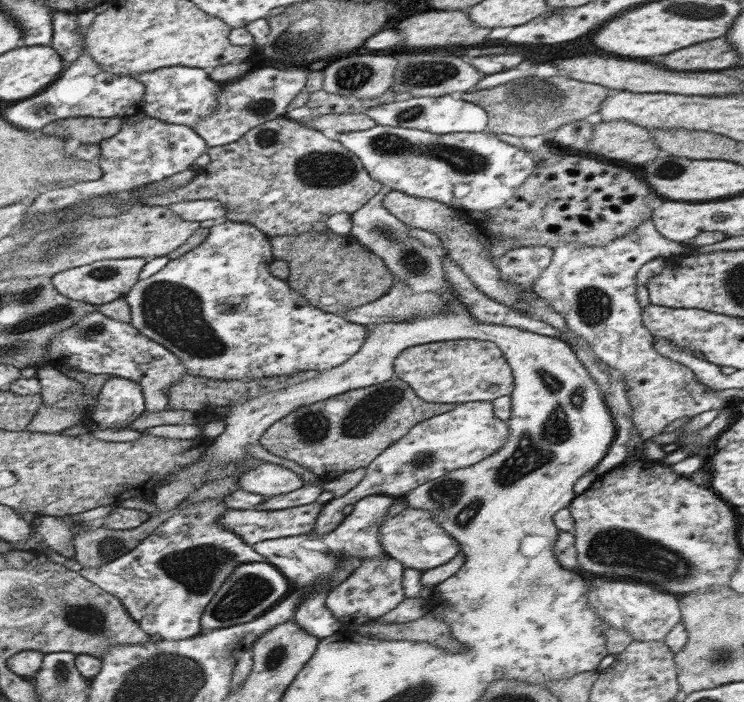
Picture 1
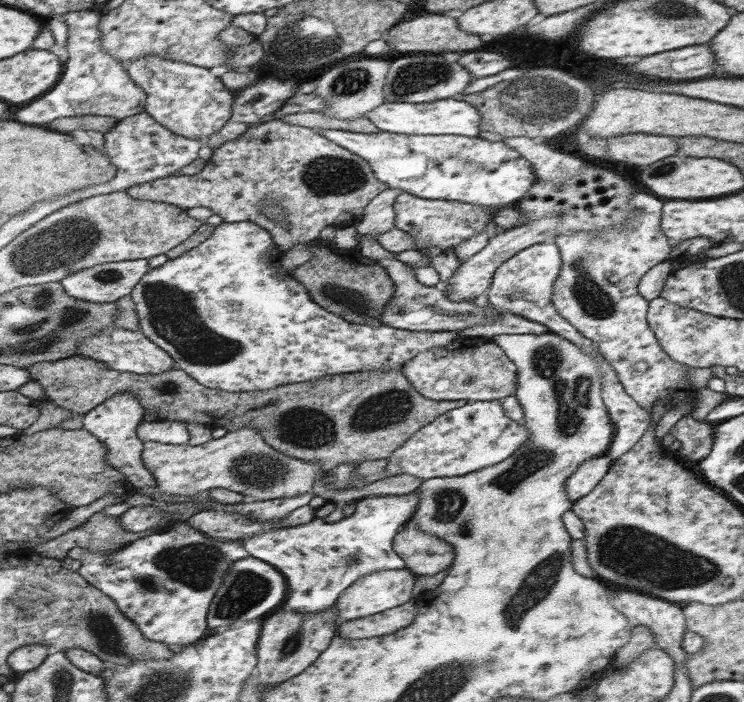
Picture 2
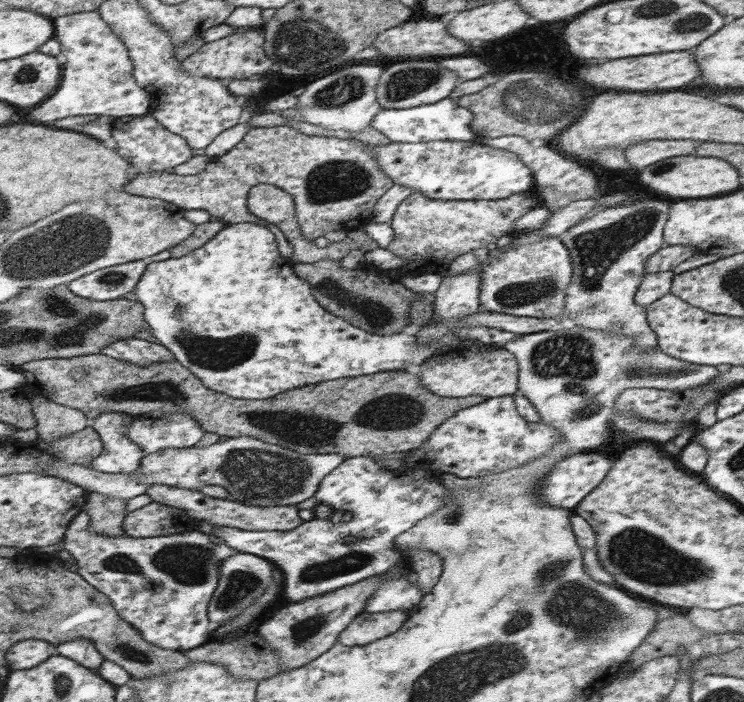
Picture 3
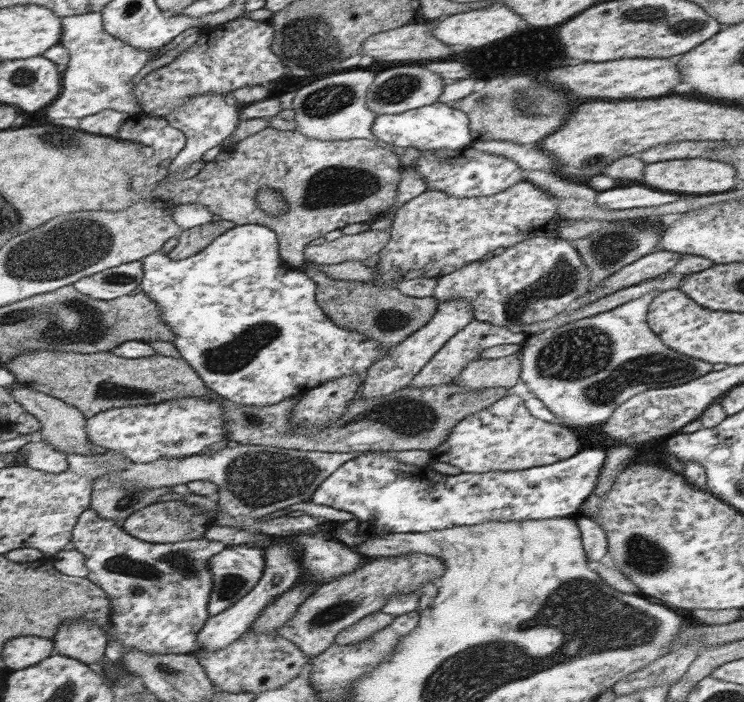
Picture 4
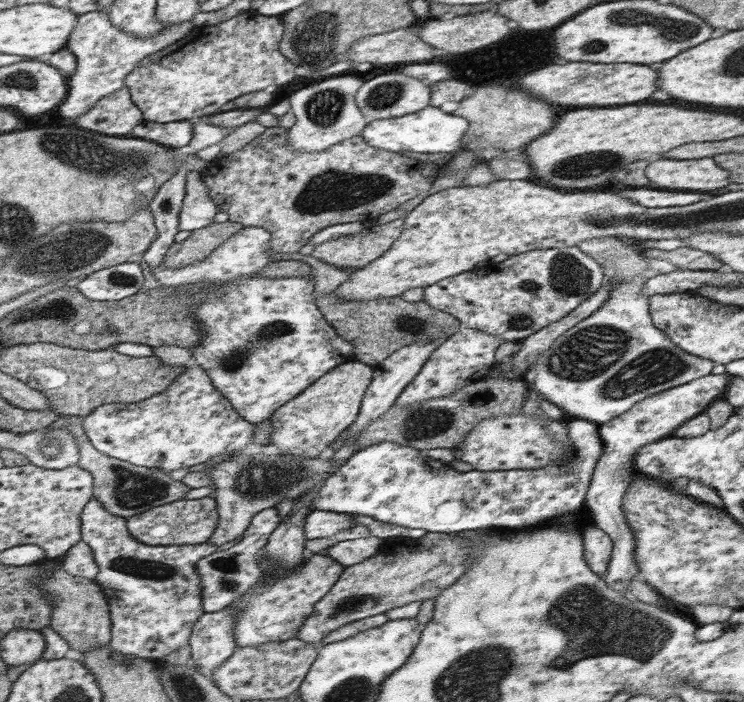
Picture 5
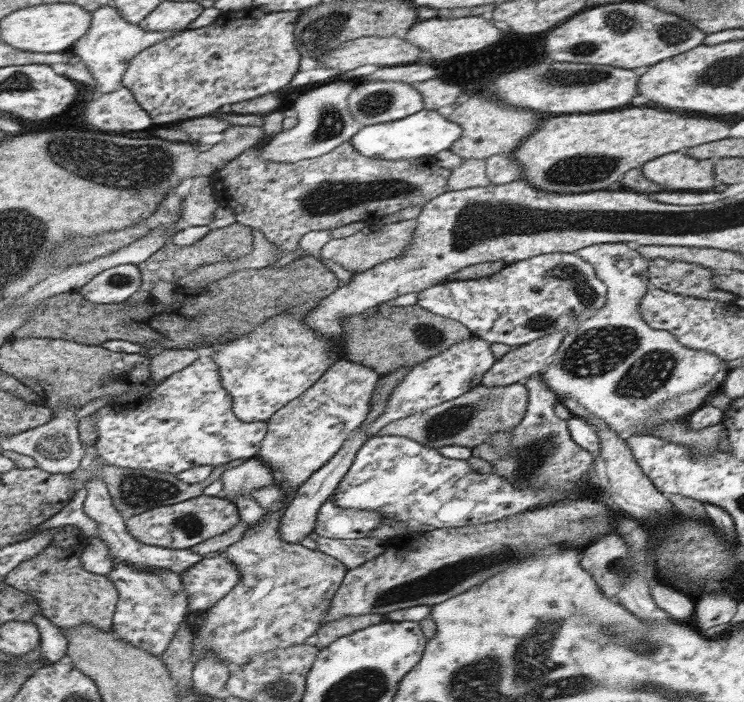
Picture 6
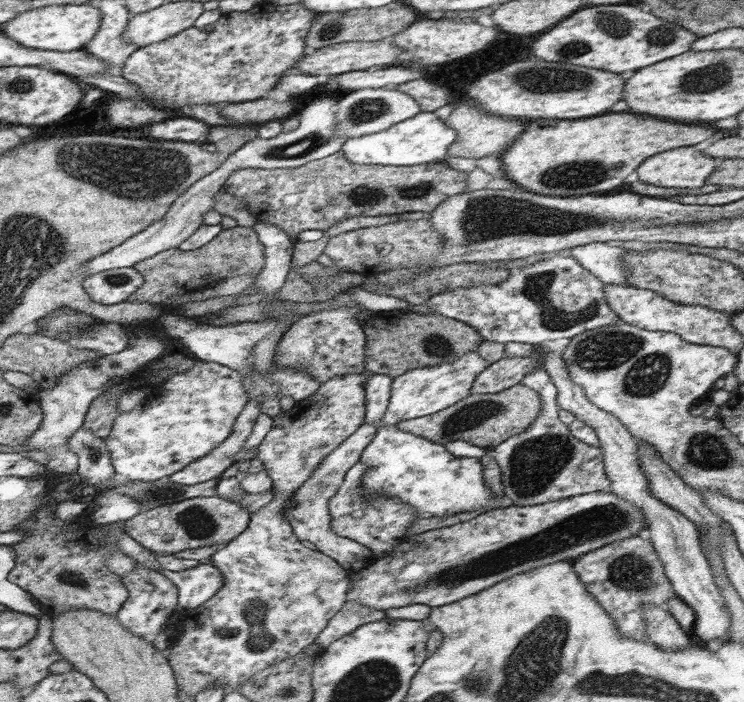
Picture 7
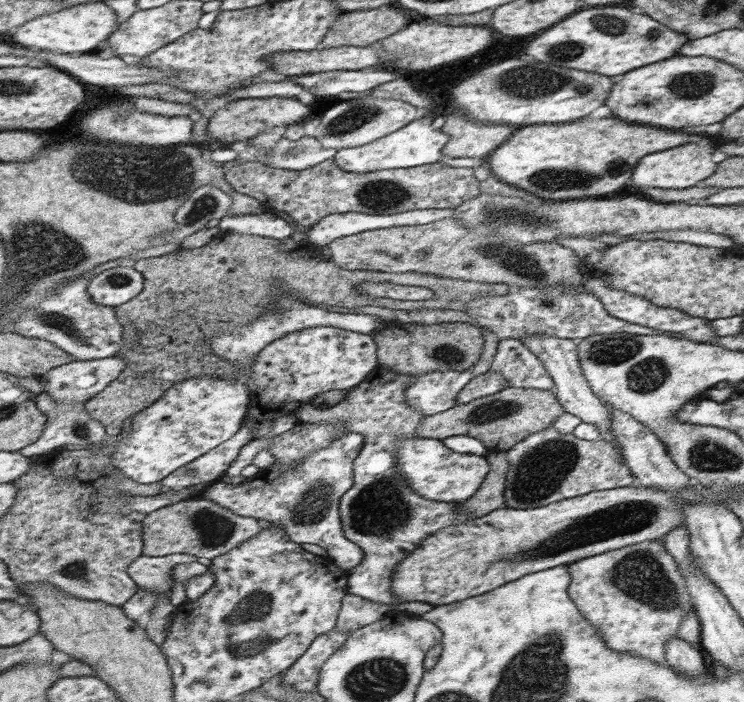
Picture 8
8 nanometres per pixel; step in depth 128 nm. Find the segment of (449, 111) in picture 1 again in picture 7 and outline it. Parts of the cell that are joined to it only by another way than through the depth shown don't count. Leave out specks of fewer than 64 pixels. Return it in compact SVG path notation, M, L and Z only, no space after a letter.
M421 111L414 117L366 136L348 138L341 151L346 153L352 164L376 164L388 167L414 167L429 162L445 162L449 148L455 142L457 132L448 124L444 124L436 114Z

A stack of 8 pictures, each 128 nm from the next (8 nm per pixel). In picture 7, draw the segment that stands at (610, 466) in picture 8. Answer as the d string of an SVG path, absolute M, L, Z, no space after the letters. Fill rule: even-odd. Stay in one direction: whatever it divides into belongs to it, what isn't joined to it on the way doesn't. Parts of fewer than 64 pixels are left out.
M557 253L526 268L512 270L501 284L478 284L447 290L431 296L424 305L435 310L436 314L472 325L472 328L483 335L483 340L504 343L503 356L508 358L528 356L536 346L546 340L572 339L601 326L616 325L621 320L608 303L604 282L584 269L573 257L559 256ZM542 366L525 374L521 383L539 392L543 408L541 417L530 428L497 444L485 448L485 455L496 460L501 468L505 500L516 506L544 504L576 495L608 490L611 480L607 477L604 453L600 446L583 443L559 417L557 388Z

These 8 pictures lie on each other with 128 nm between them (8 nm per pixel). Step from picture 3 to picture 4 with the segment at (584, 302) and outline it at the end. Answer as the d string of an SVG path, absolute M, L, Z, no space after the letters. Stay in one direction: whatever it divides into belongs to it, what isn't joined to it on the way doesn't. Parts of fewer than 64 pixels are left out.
M602 220L596 232L592 232L584 238L577 238L573 241L579 249L580 256L583 256L585 265L589 266L591 272L591 283L588 293L593 291L605 278L618 272L627 264L642 258L646 254L652 254L663 250L662 238L665 226L662 223L650 220Z

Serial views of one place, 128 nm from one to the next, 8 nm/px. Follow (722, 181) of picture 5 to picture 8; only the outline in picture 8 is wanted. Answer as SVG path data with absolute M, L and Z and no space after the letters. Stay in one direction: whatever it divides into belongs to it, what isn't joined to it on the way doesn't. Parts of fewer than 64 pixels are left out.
M700 138L694 144L684 144L680 148L671 148L664 152L656 152L652 156L644 156L644 164L636 168L636 176L632 176L634 186L650 188L690 188L698 182L710 178L716 170L716 162L712 162L714 144L708 138Z

